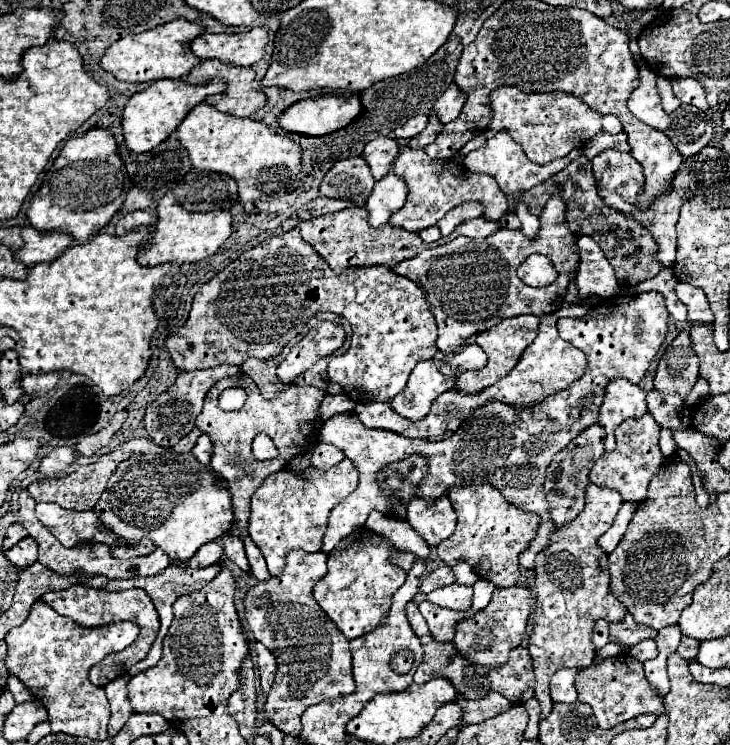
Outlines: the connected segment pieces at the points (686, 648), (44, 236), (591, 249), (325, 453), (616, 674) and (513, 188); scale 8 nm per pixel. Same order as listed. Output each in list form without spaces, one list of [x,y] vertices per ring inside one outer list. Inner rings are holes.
[[[683,637],[681,643],[679,643],[679,655],[693,661],[695,655],[697,655],[697,649],[699,649],[699,641],[691,639],[691,637]]]
[[[23,227],[21,237],[25,239],[25,245],[17,249],[13,255],[23,265],[35,265],[41,261],[55,261],[69,245],[71,237],[63,233],[43,233],[33,227]]]
[[[579,235],[577,245],[581,251],[581,267],[577,271],[577,297],[585,301],[591,295],[613,297],[619,291],[619,283],[613,275],[613,267],[607,263],[607,257],[599,249],[599,245],[587,237]]]
[[[319,443],[311,455],[313,455],[313,459],[311,459],[313,467],[317,467],[317,469],[329,469],[329,467],[337,465],[341,459],[345,459],[345,455],[343,455],[343,451],[339,451],[339,447],[323,445],[323,443]]]
[[[619,653],[609,659],[593,659],[591,665],[579,667],[575,677],[575,689],[579,693],[579,701],[593,707],[601,729],[615,727],[617,723],[623,723],[643,713],[665,713],[663,697],[659,697],[647,683],[643,675],[643,665],[631,659],[627,653]]]
[[[501,129],[491,139],[487,139],[487,143],[481,149],[469,153],[465,157],[465,161],[463,161],[463,165],[465,165],[465,169],[469,173],[487,173],[487,175],[491,175],[505,195],[513,195],[513,193],[525,193],[531,187],[535,187],[535,185],[551,179],[555,173],[559,173],[561,169],[565,169],[579,155],[581,155],[581,149],[575,149],[571,155],[565,155],[563,159],[555,159],[555,161],[551,161],[547,165],[537,165],[537,163],[533,163],[533,161],[527,159],[523,147],[511,137],[511,133],[507,129]]]

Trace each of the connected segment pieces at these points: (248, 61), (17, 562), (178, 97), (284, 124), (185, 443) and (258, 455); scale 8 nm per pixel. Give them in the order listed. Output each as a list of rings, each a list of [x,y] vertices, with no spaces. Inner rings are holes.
[[[255,27],[245,33],[201,33],[191,41],[191,51],[199,59],[219,59],[221,63],[251,67],[265,55],[267,29]]]
[[[31,537],[21,539],[19,543],[15,543],[15,547],[5,551],[5,557],[15,567],[27,567],[27,565],[35,563],[37,561],[37,543],[35,543],[35,539],[31,539]]]
[[[163,79],[163,81],[153,81],[145,91],[135,93],[125,109],[123,109],[123,119],[127,121],[123,127],[123,137],[125,137],[125,145],[129,151],[133,153],[143,153],[143,151],[151,151],[153,147],[157,147],[161,141],[165,141],[171,131],[175,131],[175,127],[183,121],[183,117],[201,101],[205,101],[207,95],[219,93],[223,91],[223,81],[215,79],[203,85],[189,85],[185,81],[173,81],[173,79]]]
[[[323,95],[317,99],[301,99],[293,103],[277,117],[277,125],[289,133],[319,137],[345,127],[355,119],[355,115],[359,115],[359,111],[361,103],[357,95]]]
[[[193,429],[193,431],[191,431],[189,435],[185,435],[179,443],[175,443],[175,445],[173,445],[173,449],[175,449],[177,453],[187,453],[187,451],[191,451],[191,449],[195,447],[195,443],[197,443],[199,435],[201,435],[201,431],[199,431],[199,429]]]
[[[259,433],[255,439],[253,439],[253,457],[255,459],[271,459],[277,455],[277,447],[275,443],[265,435],[265,433]]]

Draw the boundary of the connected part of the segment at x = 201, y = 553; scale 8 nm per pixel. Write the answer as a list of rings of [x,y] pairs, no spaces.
[[[211,541],[203,547],[199,547],[199,551],[189,559],[189,565],[199,569],[199,567],[209,567],[209,565],[215,565],[223,555],[223,547],[217,543],[217,541]]]

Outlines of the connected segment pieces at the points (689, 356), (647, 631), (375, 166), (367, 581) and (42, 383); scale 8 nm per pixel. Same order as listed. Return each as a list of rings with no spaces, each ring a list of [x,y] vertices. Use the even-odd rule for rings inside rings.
[[[681,331],[659,359],[655,373],[655,389],[663,393],[679,393],[685,399],[697,377],[697,357],[693,355],[689,333]]]
[[[625,613],[623,621],[619,623],[609,623],[609,631],[611,631],[611,641],[621,643],[621,645],[637,645],[643,639],[655,639],[657,631],[645,625],[639,625],[633,621],[633,617],[629,613]]]
[[[377,137],[377,139],[373,139],[373,141],[369,141],[365,145],[363,159],[371,167],[373,177],[379,181],[379,179],[383,179],[391,171],[391,165],[393,165],[397,153],[399,153],[399,145],[397,145],[395,139],[391,139],[391,137]]]
[[[357,529],[329,553],[329,571],[315,585],[313,597],[347,639],[361,637],[377,627],[385,617],[391,595],[405,583],[407,573],[389,561],[393,551],[395,547],[385,535]]]
[[[51,371],[51,373],[41,373],[41,375],[23,375],[23,379],[21,379],[21,389],[23,389],[25,395],[29,395],[29,397],[41,397],[41,395],[45,395],[49,389],[53,389],[57,381],[59,381],[59,373],[55,373],[55,371]]]

